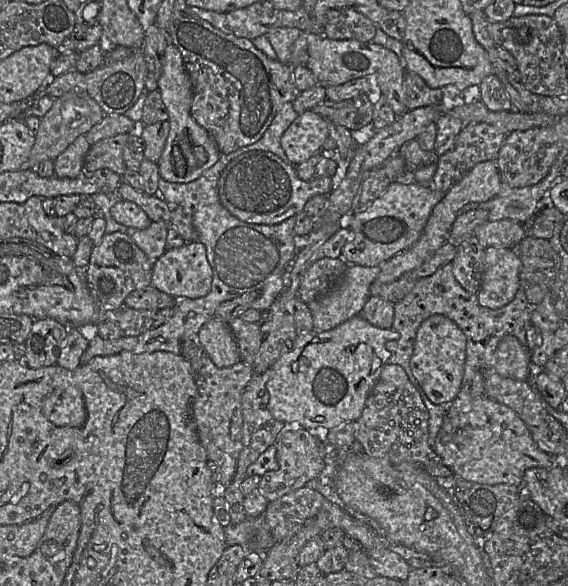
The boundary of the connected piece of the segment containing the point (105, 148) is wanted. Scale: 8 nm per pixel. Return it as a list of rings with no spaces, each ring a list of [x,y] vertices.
[[[118,134],[91,145],[84,160],[84,172],[93,174],[99,169],[109,169],[122,176],[127,169],[123,159],[123,148],[128,134]]]

